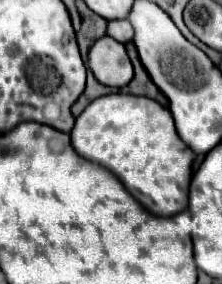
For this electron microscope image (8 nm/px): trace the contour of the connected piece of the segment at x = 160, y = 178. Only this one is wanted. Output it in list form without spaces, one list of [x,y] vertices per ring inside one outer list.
[[[126,93],[98,97],[76,119],[70,137],[82,157],[108,167],[152,213],[164,217],[180,213],[180,209],[184,209],[184,185],[188,207],[188,187],[196,153],[182,143],[172,113],[158,101]]]

